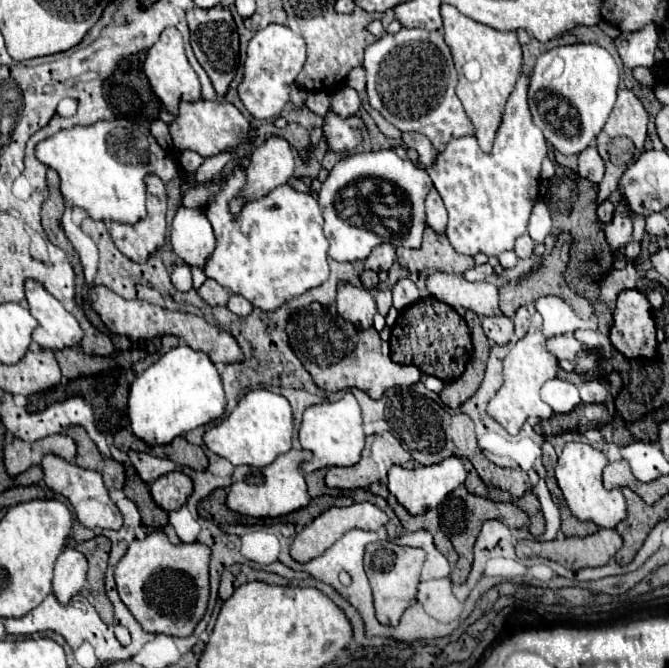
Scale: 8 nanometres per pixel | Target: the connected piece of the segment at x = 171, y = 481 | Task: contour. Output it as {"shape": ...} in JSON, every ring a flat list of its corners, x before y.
{"shape":[[173,471,173,473,167,473,167,475,159,477,157,481,153,481,149,485,149,491,161,509,175,511,189,499,189,495,193,491,193,483,181,471]]}

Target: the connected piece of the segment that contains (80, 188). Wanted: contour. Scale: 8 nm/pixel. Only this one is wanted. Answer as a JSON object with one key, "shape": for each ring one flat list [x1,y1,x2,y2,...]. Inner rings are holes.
{"shape":[[115,119,97,121,89,127,71,127,55,133,35,147,37,159,55,169,61,177,65,201,81,207,91,219,135,225,147,217,147,175,157,175,163,183,183,181,185,171,177,159,165,151,145,123]]}

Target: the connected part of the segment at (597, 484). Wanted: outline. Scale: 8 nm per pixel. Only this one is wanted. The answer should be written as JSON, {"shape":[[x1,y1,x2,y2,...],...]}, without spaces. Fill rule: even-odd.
{"shape":[[567,443,555,467,555,477,571,513,579,521,593,521,597,527,615,529,627,517,627,503,619,489,613,489,613,491,603,489,601,473,607,463,609,463,607,457,595,447,587,443]]}

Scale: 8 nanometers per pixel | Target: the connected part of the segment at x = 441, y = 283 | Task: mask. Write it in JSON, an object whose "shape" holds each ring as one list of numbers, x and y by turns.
{"shape":[[435,271,427,277,427,291,431,297,451,305,455,311,473,311,479,317,501,313,497,307,497,287,487,281,469,283,463,275]]}

